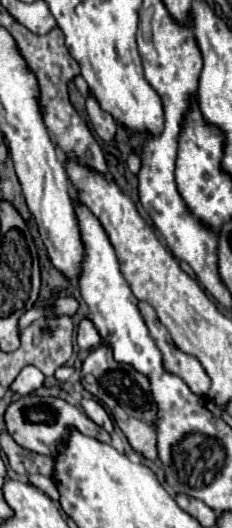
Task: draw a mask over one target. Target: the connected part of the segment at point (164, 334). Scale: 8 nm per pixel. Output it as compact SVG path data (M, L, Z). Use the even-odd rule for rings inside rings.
M141 301L141 303L139 303L139 311L141 311L143 319L145 319L145 325L147 325L147 329L149 329L149 335L153 337L155 345L161 349L165 369L167 369L169 373L181 377L181 379L189 385L189 389L191 389L195 395L207 395L211 381L209 381L209 377L207 377L203 365L201 365L193 355L183 353L183 351L171 341L169 331L161 325L161 321L157 319L155 309L153 309L149 303Z

